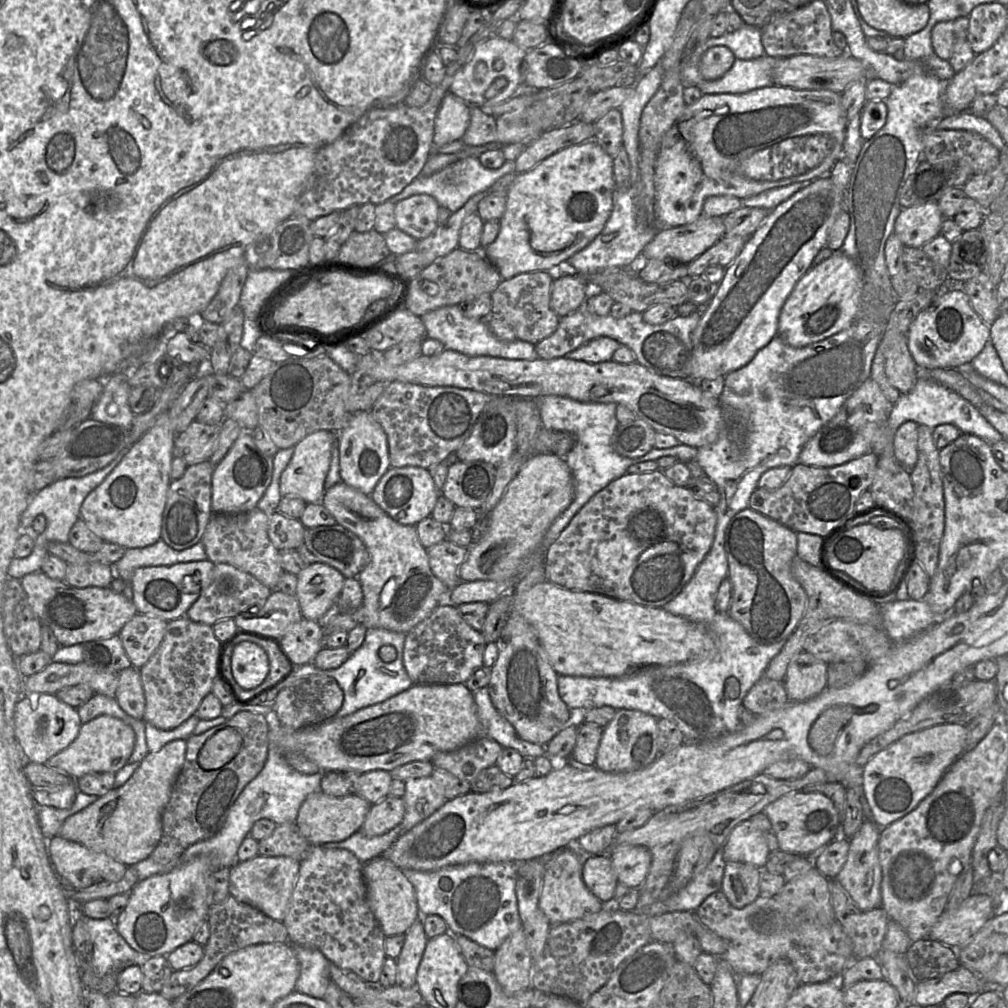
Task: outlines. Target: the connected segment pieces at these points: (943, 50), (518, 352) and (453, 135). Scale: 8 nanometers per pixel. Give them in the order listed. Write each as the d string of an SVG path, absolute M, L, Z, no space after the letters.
M969 16L935 24L931 31L934 53L943 60L949 60L956 43L966 40L968 27Z
M458 305L444 306L422 315L427 337L440 341L446 349L451 349L468 356L491 356L506 359L535 360L538 355L535 344L516 339L502 341L495 337L485 319L471 319L463 315Z
M453 93L444 96L434 124L434 148L462 138L469 126L470 106Z

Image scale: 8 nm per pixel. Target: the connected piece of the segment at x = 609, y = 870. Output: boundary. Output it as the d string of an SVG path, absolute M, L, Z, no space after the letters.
M609 854L586 856L583 861L582 878L587 888L601 902L613 899L618 879Z

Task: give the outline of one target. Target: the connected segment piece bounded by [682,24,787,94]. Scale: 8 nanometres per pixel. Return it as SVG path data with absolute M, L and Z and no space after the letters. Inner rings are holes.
M744 24L740 29L734 32L726 32L720 37L709 37L704 44L698 46L690 55L685 56L685 49L683 51L683 60L682 60L682 79L687 85L694 85L700 89L702 94L743 94L750 92L752 90L763 88L766 86L773 85L773 70L776 65L779 63L780 58L787 57L772 57L765 55L764 48L762 44L762 31L760 28ZM714 46L726 46L728 47L735 55L736 60L733 66L719 79L708 81L702 78L699 72L699 63L702 55L711 47Z

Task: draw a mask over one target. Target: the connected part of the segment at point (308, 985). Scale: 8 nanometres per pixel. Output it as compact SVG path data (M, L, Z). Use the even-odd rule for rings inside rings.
M292 945L300 965L295 990L315 998L324 998L331 982L330 961L318 949Z

